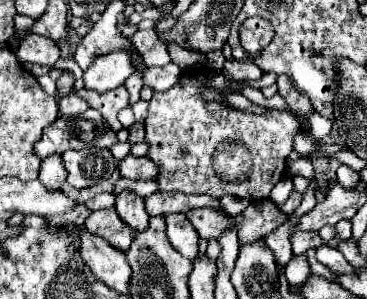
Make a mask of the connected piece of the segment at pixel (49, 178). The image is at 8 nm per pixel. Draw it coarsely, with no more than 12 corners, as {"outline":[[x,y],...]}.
{"outline":[[60,157],[44,159],[38,177],[48,191],[62,191]]}

